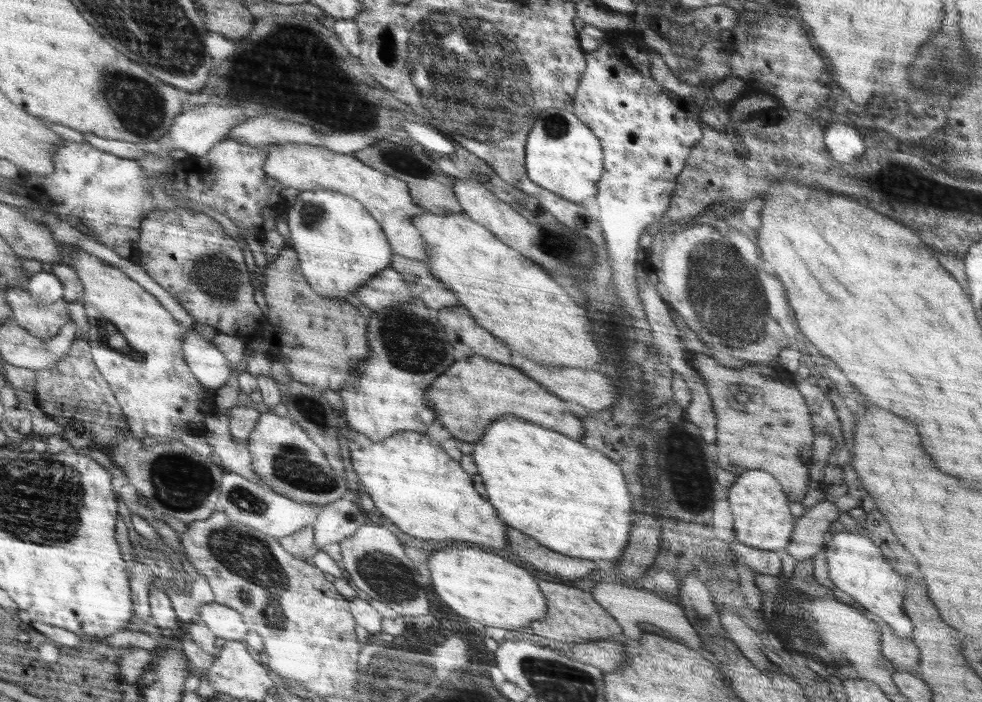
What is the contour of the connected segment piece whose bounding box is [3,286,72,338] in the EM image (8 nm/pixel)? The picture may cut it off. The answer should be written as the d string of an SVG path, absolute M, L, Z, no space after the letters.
M8 287L4 292L6 302L12 309L12 317L36 337L50 338L69 323L68 301L63 298L55 303L36 302L26 289Z

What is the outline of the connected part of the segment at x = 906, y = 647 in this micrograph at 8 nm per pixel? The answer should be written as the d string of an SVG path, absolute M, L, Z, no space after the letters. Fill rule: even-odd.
M880 622L881 651L887 660L903 669L915 670L920 659L920 650L911 639L900 639L888 623Z

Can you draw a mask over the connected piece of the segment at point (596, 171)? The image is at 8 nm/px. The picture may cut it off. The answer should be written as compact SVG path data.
M560 108L544 110L528 133L525 167L529 180L566 200L582 204L597 196L596 185L604 170L601 140L572 112Z

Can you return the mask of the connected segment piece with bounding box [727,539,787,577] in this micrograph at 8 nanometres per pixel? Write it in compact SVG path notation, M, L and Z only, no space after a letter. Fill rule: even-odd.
M732 540L732 544L727 546L733 551L736 557L742 557L743 562L758 574L769 574L778 576L781 573L782 558L786 556L786 551L766 552L764 550L756 550L750 546Z

